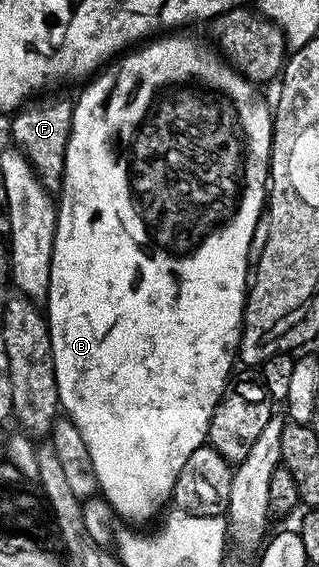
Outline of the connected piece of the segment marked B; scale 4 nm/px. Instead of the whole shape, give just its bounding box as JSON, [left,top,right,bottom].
[44,35,274,523]

